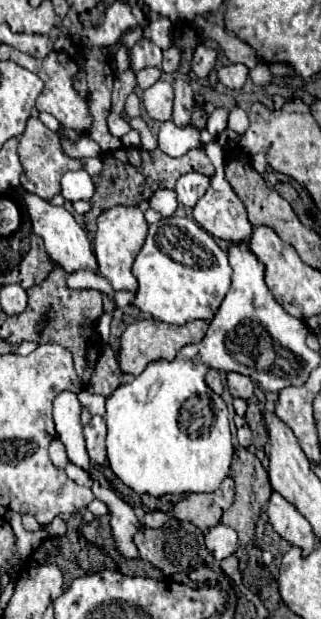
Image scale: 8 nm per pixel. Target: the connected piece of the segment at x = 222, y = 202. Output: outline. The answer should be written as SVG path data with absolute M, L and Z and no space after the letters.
M209 142L205 146L205 152L209 156L209 160L213 162L215 166L215 176L211 178L211 186L209 190L205 192L205 196L195 204L193 208L193 218L197 220L197 224L201 228L205 228L213 238L221 238L221 240L227 240L227 242L245 242L251 238L251 232L253 232L253 226L247 218L247 210L243 206L243 202L239 200L239 196L235 194L235 190L231 188L231 184L225 180L225 174L223 174L223 162L225 162L225 152L223 148L217 144L217 142Z

